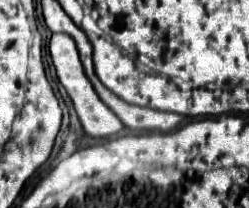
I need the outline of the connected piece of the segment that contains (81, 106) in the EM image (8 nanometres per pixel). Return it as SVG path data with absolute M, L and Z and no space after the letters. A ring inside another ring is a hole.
M61 33L59 35L53 35L51 41L49 41L49 51L51 51L53 65L57 69L57 77L59 77L61 85L65 87L65 91L69 93L71 101L73 101L73 107L75 107L75 111L79 115L79 121L81 121L85 133L91 135L91 137L105 139L105 137L113 137L119 131L123 131L125 125L117 119L117 115L111 109L107 109L103 105L103 101L97 97L93 85L89 83L89 79L87 79L87 75L83 71L83 65L79 61L79 53L77 53L77 47L75 47L75 41L69 35L61 35Z

